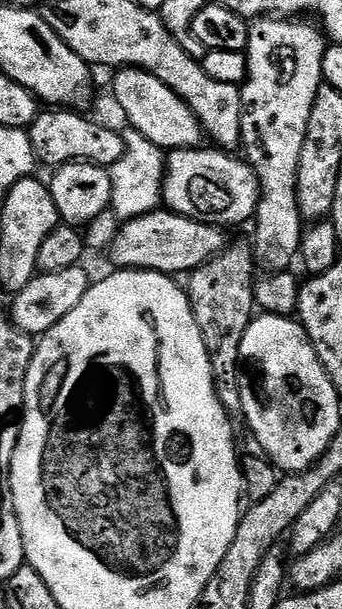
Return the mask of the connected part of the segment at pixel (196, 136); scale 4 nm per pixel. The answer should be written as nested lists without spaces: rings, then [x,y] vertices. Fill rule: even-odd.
[[[123,67],[115,70],[113,75],[114,99],[119,109],[126,114],[125,122],[144,133],[152,145],[162,148],[166,153],[203,146],[204,132],[200,121],[192,109],[184,105],[182,98],[168,89],[164,81],[160,81],[160,77],[152,77],[152,73],[142,71],[139,67]]]

